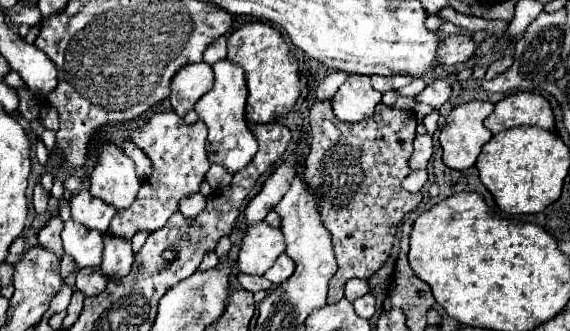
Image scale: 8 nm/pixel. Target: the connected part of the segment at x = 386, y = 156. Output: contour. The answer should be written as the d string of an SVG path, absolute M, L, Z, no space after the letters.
M317 101L309 111L309 155L305 157L305 171L303 179L309 183L311 191L317 191L317 205L321 211L321 219L325 229L331 233L335 259L337 259L337 273L333 275L327 303L337 303L343 297L343 287L349 279L363 279L367 281L391 255L397 227L401 219L411 213L419 201L423 199L421 191L411 193L403 189L403 179L411 173L409 157L413 153L413 139L417 119L411 111L399 111L395 107L387 107L383 103L377 105L375 115L363 119L361 123L343 123L333 115L329 101Z

